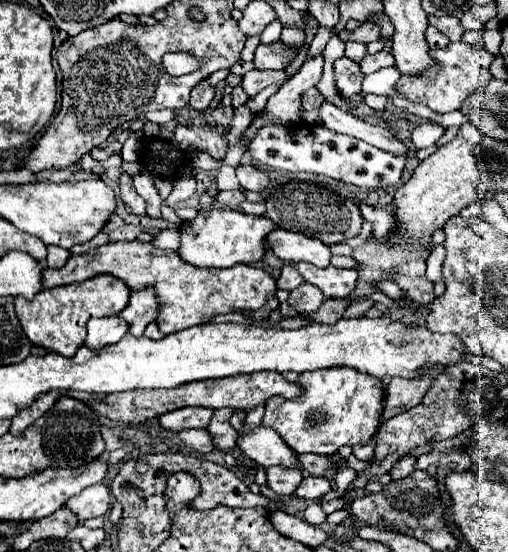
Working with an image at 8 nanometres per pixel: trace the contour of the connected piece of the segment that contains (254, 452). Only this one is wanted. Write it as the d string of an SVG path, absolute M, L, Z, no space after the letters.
M244 421L242 435L238 435L236 445L242 449L242 453L250 461L254 461L256 465L262 465L264 469L272 465L300 469L296 453L290 451L290 447L286 447L286 443L282 443L282 439L270 427L264 427L264 425L252 427Z

